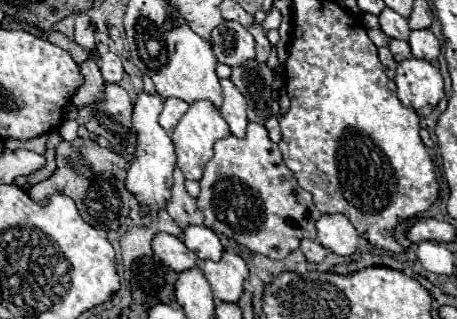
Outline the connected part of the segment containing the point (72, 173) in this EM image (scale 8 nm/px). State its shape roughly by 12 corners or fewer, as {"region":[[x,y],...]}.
{"region":[[92,138],[62,140],[56,172],[30,188],[66,192],[80,216],[118,230],[130,212],[126,158]]}

